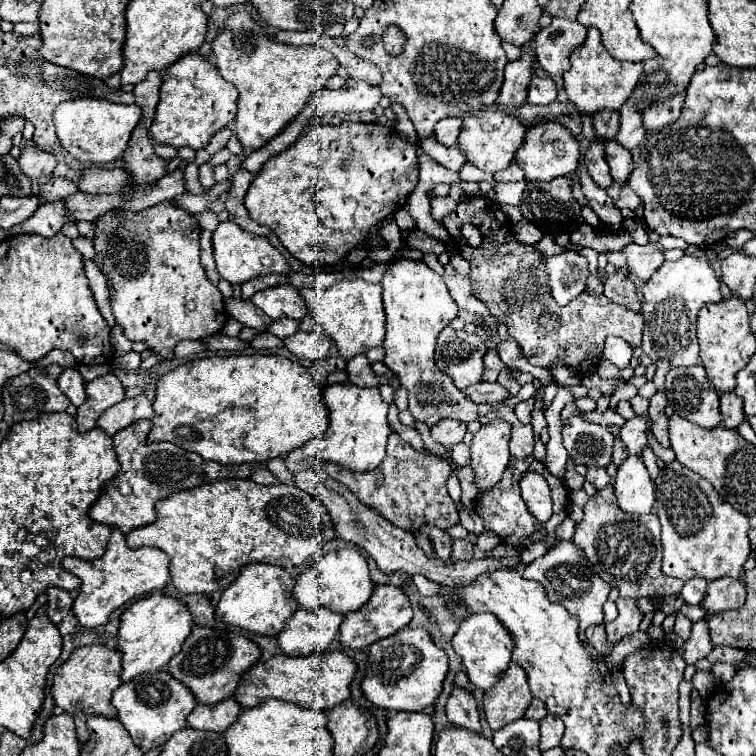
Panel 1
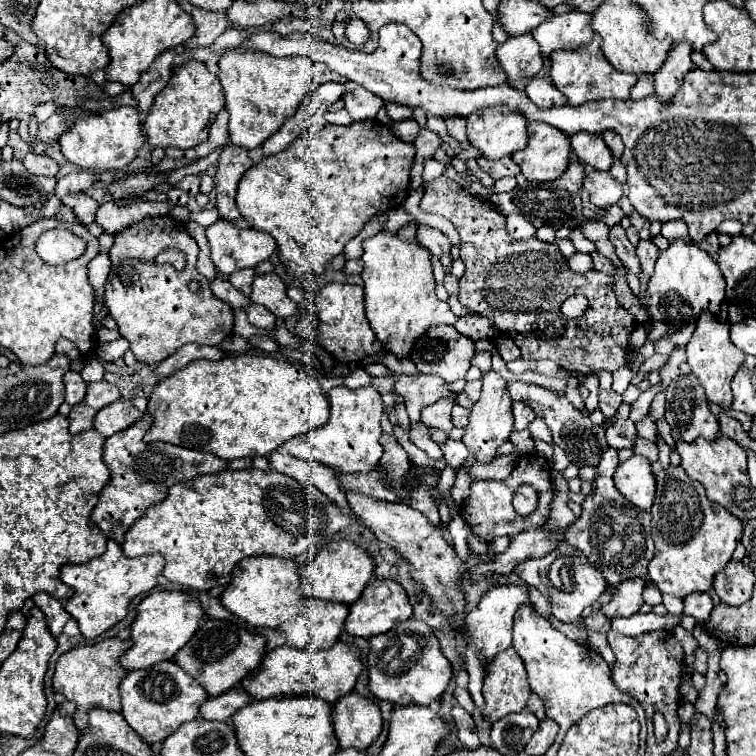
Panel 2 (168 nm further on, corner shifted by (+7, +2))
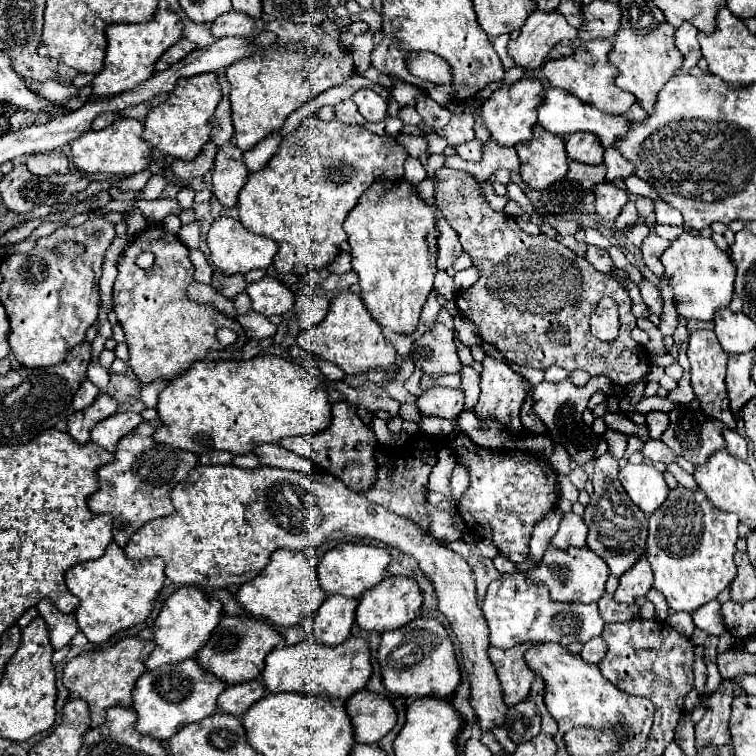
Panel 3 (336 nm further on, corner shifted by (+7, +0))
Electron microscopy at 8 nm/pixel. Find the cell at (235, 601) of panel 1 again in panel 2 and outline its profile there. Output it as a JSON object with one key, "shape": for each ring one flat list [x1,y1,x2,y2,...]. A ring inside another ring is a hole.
{"shape":[[260,555,248,557,240,561,236,573,232,573,232,581,222,593,222,605,256,627,280,627,290,621,298,613,298,603,302,601,300,591,302,579,298,575,298,565,294,559,284,559,276,555]]}

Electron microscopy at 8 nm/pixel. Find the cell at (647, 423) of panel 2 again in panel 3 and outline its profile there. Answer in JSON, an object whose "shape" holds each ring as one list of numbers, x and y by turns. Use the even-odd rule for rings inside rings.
{"shape":[[650,411,650,413,646,413,648,437,660,441,666,427,668,427,668,413,664,413,664,411]]}

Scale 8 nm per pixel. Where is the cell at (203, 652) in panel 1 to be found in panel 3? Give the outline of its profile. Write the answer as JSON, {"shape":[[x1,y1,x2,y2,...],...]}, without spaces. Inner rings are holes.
{"shape":[[224,615,210,635,210,639,198,649,196,663,202,667,202,671,212,673,216,679,220,679,224,685,240,685,252,679,258,679,264,669,264,657,282,643,282,635,274,631,268,623,262,623,258,619,250,617,232,617]]}

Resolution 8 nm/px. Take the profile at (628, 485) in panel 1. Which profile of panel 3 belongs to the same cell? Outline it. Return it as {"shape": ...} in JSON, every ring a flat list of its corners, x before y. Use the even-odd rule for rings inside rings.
{"shape":[[626,463,620,469,618,479,622,481,628,497,646,515,652,515,664,503,664,499,668,495,668,485,666,485,662,473,654,465]]}

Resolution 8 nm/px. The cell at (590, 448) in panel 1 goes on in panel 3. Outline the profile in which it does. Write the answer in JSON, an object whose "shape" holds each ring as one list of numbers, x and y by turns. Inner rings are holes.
{"shape":[[596,375,596,377,590,377,590,381,584,387,574,387,570,381,560,381,560,383,542,381,532,389,536,417,540,421,544,421,544,425,548,427,548,435,552,435,552,439,556,439,558,443,562,443,566,447,570,459,576,465,586,465,586,463,594,461,594,457,596,457,600,437,592,431,590,425,586,425,582,421,582,411,586,409,592,393,596,393,600,389,612,389,612,381,608,377]]}

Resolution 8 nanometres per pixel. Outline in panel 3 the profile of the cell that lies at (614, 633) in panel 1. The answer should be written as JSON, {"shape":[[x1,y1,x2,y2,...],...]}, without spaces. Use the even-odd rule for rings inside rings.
{"shape":[[640,559,632,571,626,571,620,577,618,591,614,593,614,599,618,603,636,603,638,597,646,597,646,593,652,589,652,569,646,559]]}

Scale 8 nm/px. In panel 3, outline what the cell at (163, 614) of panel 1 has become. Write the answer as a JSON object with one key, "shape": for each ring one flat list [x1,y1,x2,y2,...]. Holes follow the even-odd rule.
{"shape":[[196,587,176,589,172,595,168,595,154,621,152,633,156,647,144,661,146,669,156,669,166,663,180,663,184,659,194,657,194,653,204,645,208,635,216,629,220,615,222,615,220,603,216,603,216,599,208,599,208,595,204,595,200,589]]}

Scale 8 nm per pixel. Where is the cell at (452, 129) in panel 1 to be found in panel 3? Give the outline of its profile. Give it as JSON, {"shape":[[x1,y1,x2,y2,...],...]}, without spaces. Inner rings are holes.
{"shape":[[454,113,450,123,440,131,448,145,462,145,474,139,474,117,470,113]]}

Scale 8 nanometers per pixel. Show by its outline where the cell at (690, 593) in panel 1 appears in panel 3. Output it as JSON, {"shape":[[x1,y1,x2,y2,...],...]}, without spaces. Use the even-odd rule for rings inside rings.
{"shape":[[718,601,706,603,704,607,696,609,692,613,692,619,694,619,694,625,698,629,706,631,708,635,722,635,724,633,724,623,720,619,720,603]]}

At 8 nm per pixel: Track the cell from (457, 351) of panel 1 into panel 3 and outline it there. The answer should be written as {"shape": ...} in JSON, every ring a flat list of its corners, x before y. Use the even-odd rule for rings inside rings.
{"shape":[[436,323,422,337,414,339,410,357,414,359,416,369,420,369,424,375,430,377,462,371,462,363,458,359,456,335,450,327,442,323]]}

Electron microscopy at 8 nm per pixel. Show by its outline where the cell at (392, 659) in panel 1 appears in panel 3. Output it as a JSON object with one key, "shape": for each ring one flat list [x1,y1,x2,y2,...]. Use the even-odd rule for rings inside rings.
{"shape":[[414,619,404,627,382,633,378,647,378,665,382,685,400,697,436,697,446,699,460,683,460,669,454,657,454,647,436,619]]}

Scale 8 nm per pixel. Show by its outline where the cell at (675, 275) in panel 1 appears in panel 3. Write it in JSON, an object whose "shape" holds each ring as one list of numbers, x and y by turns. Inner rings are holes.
{"shape":[[684,231,662,253,660,261,664,265,664,277,668,277,668,283,674,291,678,317,684,317,686,321,710,321,718,309,728,307,732,301,732,279,736,275,736,269,732,267,728,253,720,251,712,239]]}

